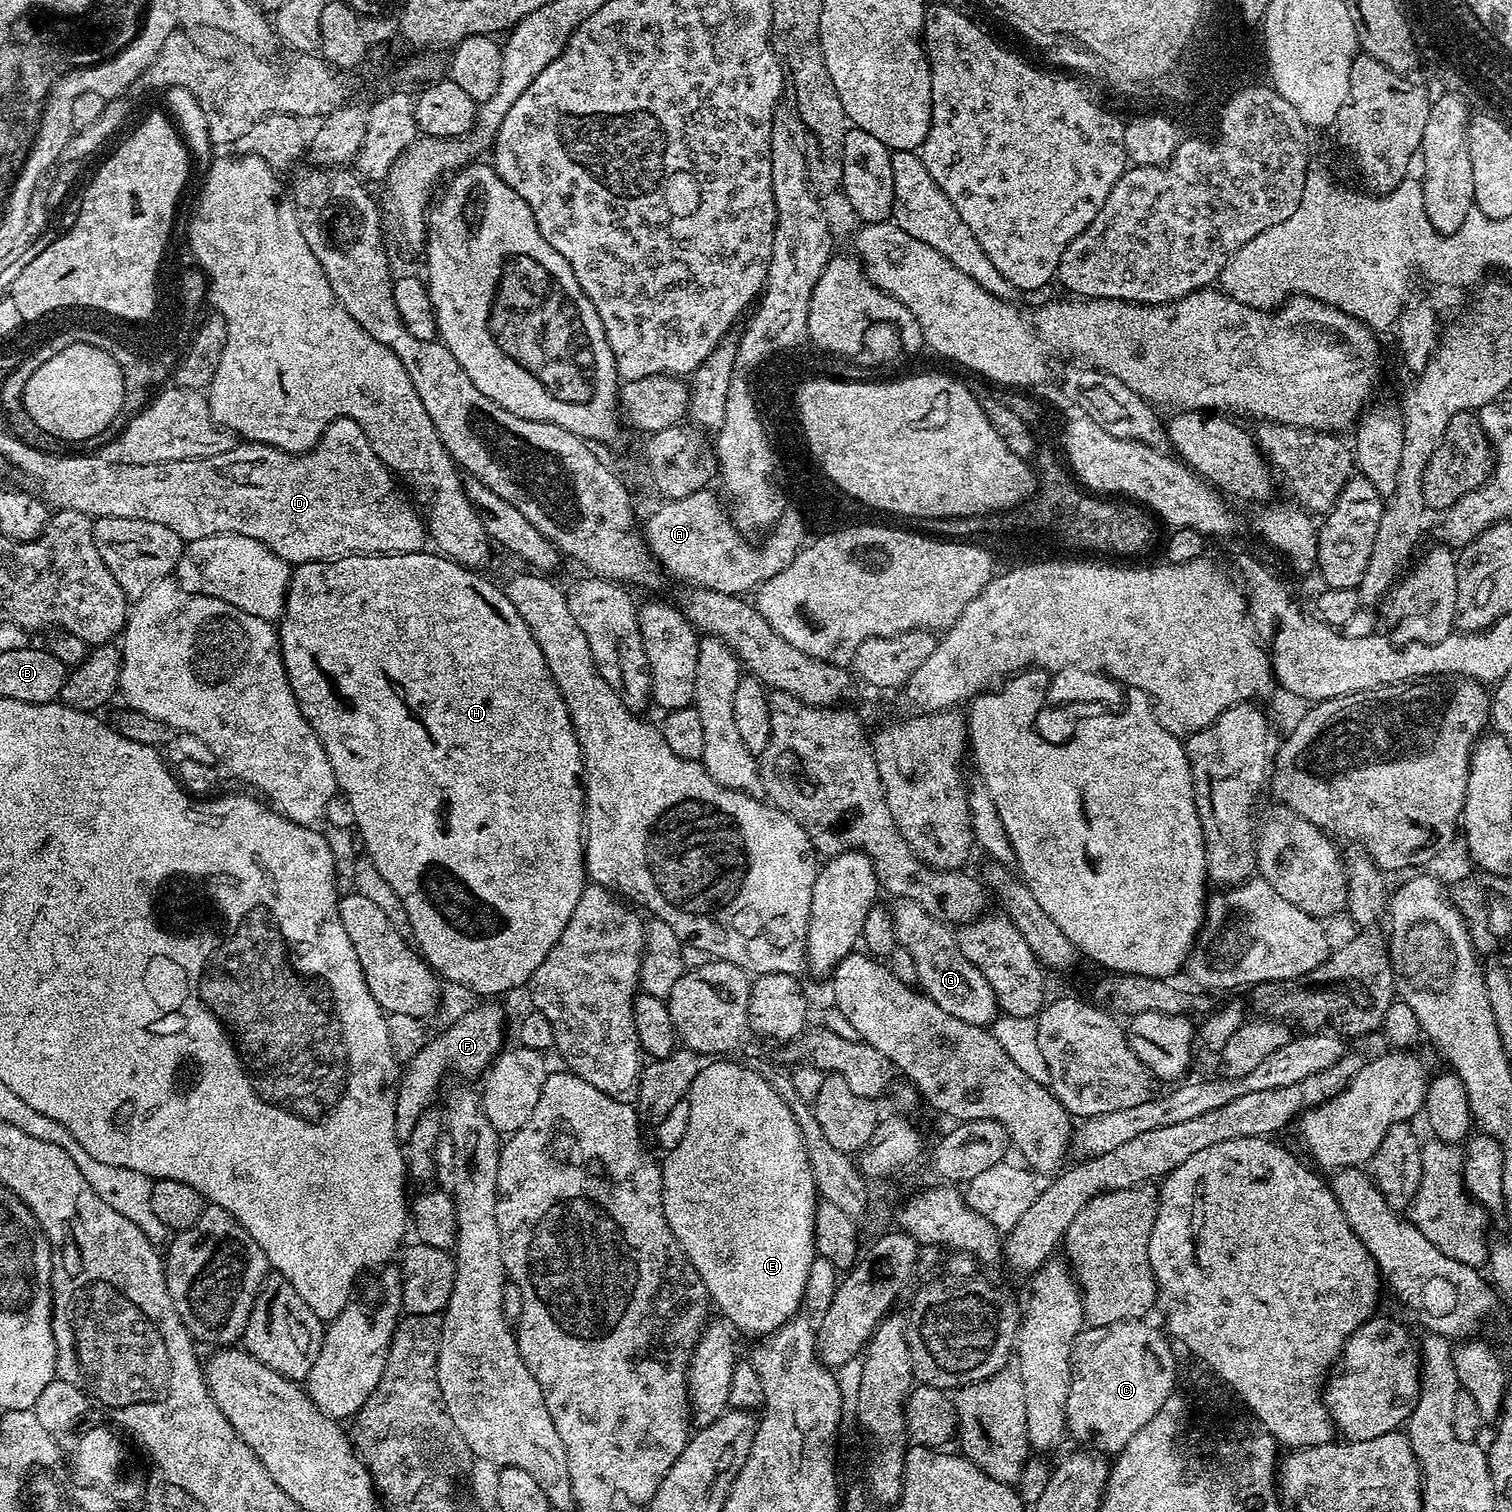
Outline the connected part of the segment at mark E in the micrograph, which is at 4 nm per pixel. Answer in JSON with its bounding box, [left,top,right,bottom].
[662,1058,818,1337]

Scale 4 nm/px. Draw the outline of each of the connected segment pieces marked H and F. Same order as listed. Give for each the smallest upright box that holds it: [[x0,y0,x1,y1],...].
[[278,550,586,998],[394,1003,505,1142]]

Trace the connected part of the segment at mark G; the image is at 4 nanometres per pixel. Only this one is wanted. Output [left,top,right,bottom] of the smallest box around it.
[890,900,998,1028]

